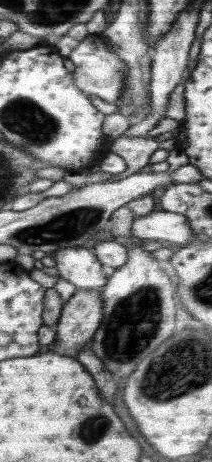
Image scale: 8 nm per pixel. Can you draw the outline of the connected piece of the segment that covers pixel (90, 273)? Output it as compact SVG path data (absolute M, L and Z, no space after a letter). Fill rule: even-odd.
M84 247L63 248L53 254L58 275L77 289L100 290L107 278L96 254Z

